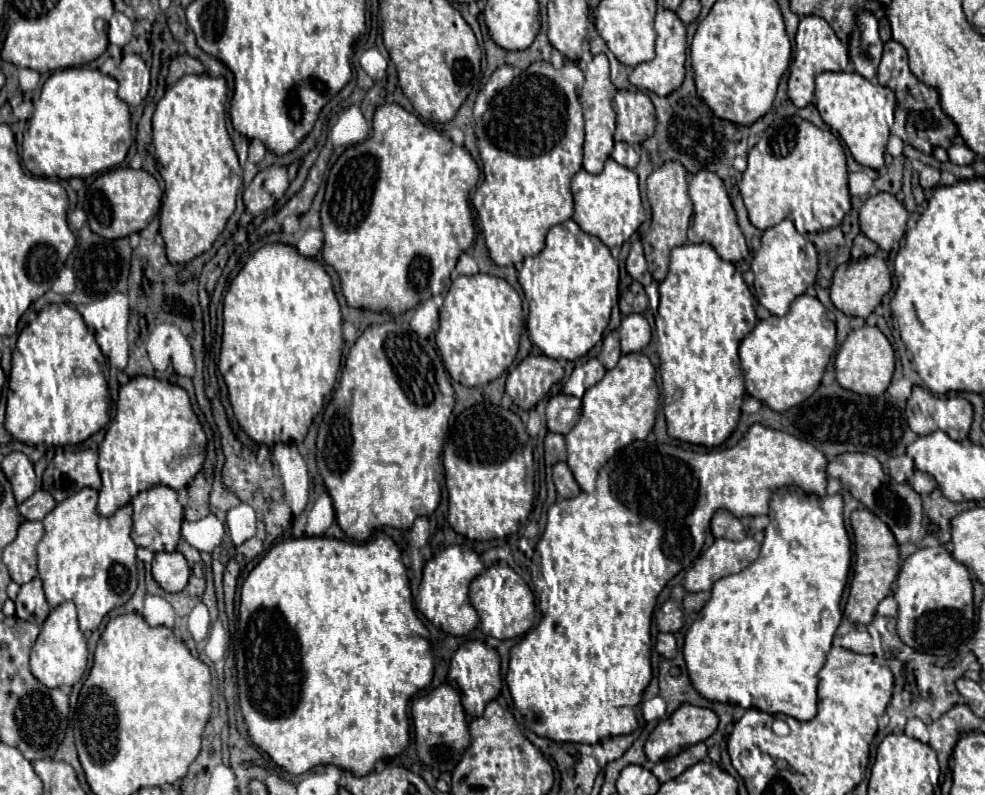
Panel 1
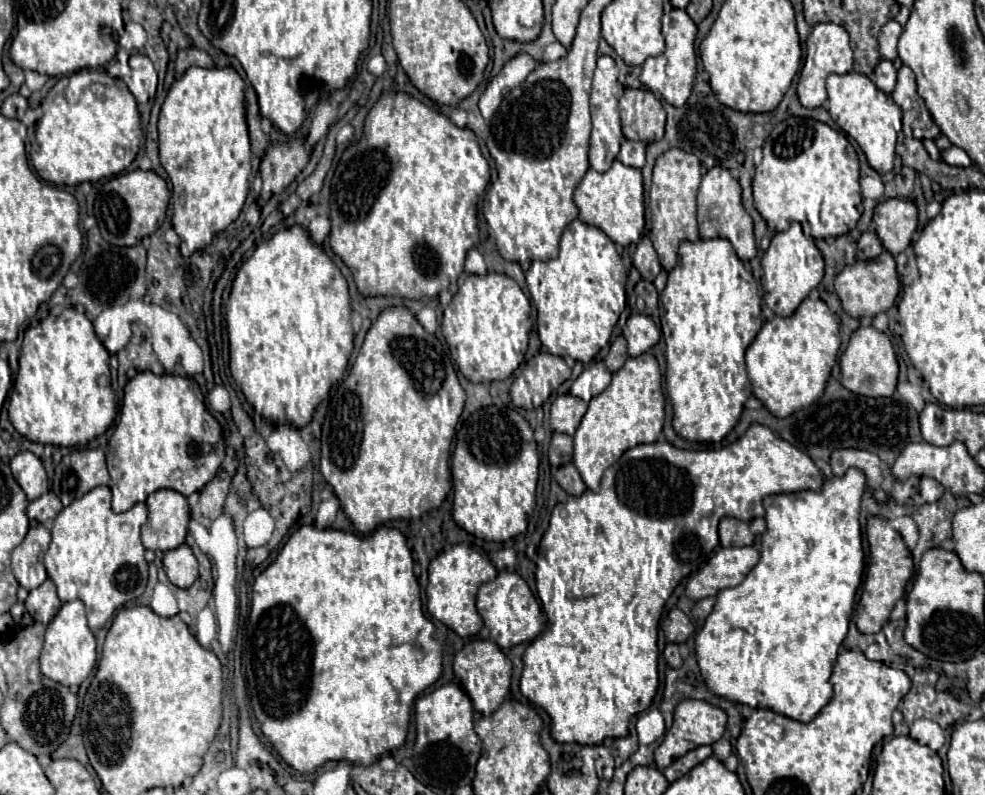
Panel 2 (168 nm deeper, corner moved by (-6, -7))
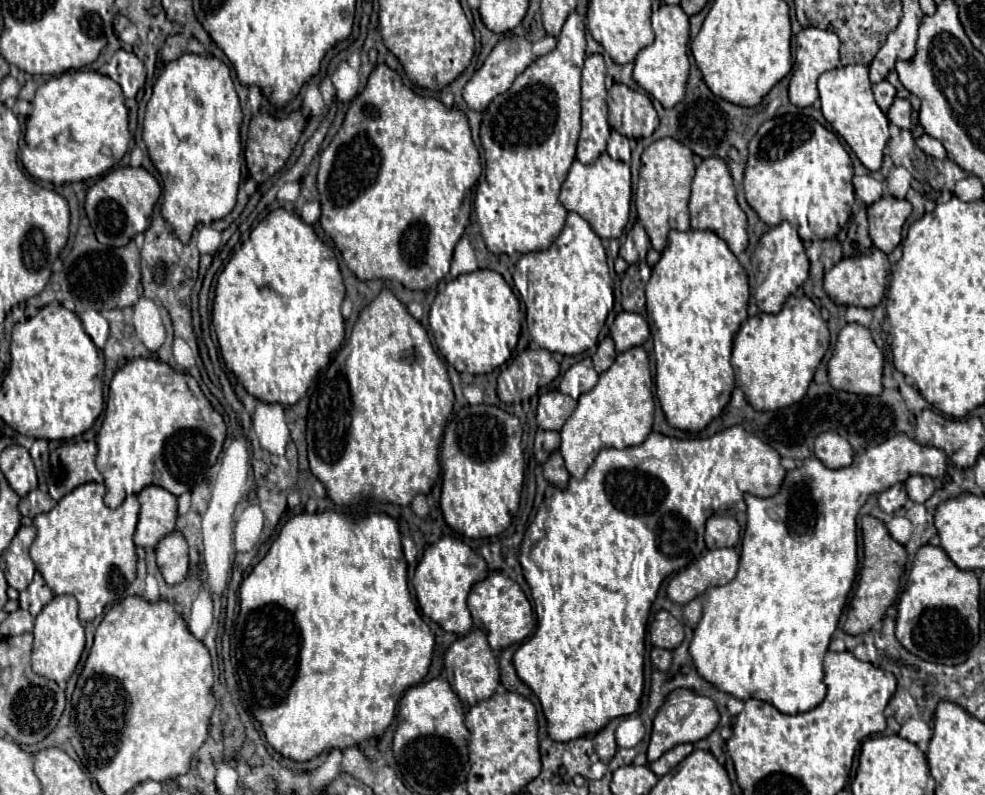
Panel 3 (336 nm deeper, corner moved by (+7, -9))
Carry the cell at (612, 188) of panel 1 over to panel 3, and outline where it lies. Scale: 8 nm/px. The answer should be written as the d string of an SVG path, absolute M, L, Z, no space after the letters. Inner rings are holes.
M603 152L595 164L581 164L575 160L561 186L559 202L569 212L577 212L581 218L585 218L599 238L621 238L631 208L629 164L609 158L607 152Z

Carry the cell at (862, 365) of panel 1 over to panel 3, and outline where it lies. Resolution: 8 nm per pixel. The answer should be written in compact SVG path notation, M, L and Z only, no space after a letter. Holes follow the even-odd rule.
M845 324L839 332L835 350L829 358L829 384L835 390L847 390L853 394L877 396L881 394L881 376L883 376L883 354L871 338L871 332L861 324Z

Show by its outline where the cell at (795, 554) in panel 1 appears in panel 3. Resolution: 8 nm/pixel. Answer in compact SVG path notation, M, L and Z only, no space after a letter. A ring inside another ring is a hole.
M895 434L877 446L869 446L869 450L857 452L853 460L845 468L831 470L811 454L799 468L787 472L775 496L759 498L745 494L747 526L737 576L725 586L705 590L701 596L703 618L689 646L697 672L719 690L739 700L765 700L783 714L801 714L821 704L827 692L823 684L823 656L857 574L857 514L861 506L873 492L905 482L911 474L947 478L945 452L935 446L921 446L907 434Z

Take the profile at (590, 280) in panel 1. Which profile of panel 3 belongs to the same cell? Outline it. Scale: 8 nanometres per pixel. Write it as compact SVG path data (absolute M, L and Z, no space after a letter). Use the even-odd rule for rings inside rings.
M569 212L561 236L547 250L529 252L519 258L513 272L513 282L527 308L529 334L539 348L573 356L597 344L597 336L607 320L607 314L613 310L613 280L601 238L591 230L587 220L583 220L579 214Z

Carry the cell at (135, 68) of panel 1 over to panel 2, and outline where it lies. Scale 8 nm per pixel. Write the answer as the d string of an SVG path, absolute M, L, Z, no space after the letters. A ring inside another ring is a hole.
M134 54L129 58L130 78L126 85L130 92L138 98L140 104L146 104L150 98L154 98L158 84L158 74L150 62L148 56ZM150 92L150 94L148 94ZM146 98L146 100L140 100Z

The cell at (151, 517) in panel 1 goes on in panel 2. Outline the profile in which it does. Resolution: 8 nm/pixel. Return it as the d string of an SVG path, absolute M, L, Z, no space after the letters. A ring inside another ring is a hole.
M158 490L146 498L148 524L142 528L142 544L148 550L168 552L184 544L190 520L188 500L174 490Z

